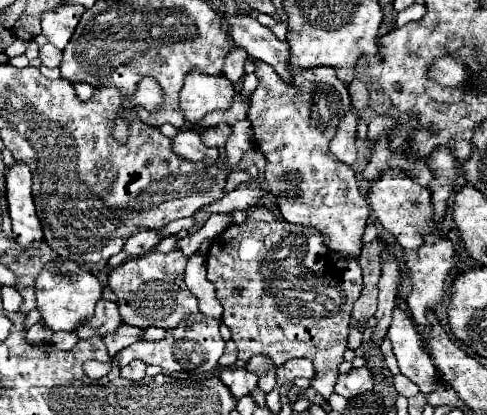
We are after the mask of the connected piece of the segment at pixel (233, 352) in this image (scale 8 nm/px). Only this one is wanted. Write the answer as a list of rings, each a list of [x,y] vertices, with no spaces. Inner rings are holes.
[[[227,341],[225,343],[225,353],[221,355],[219,365],[221,367],[231,367],[235,361],[237,361],[237,345],[233,341]]]

